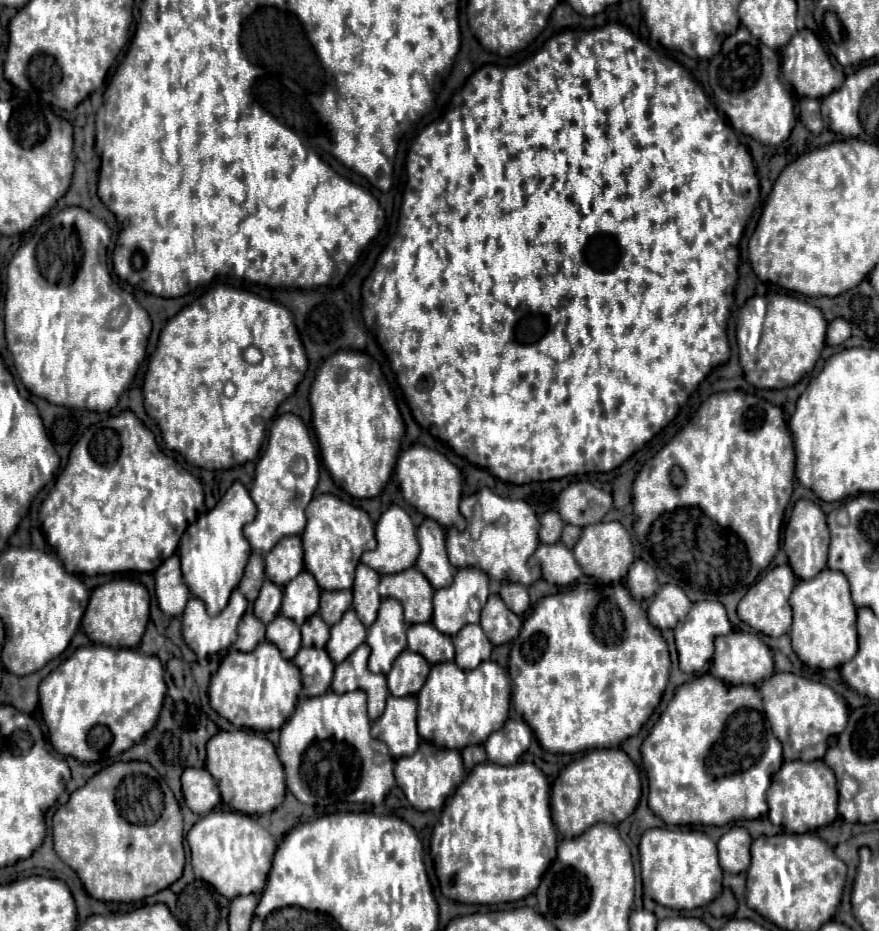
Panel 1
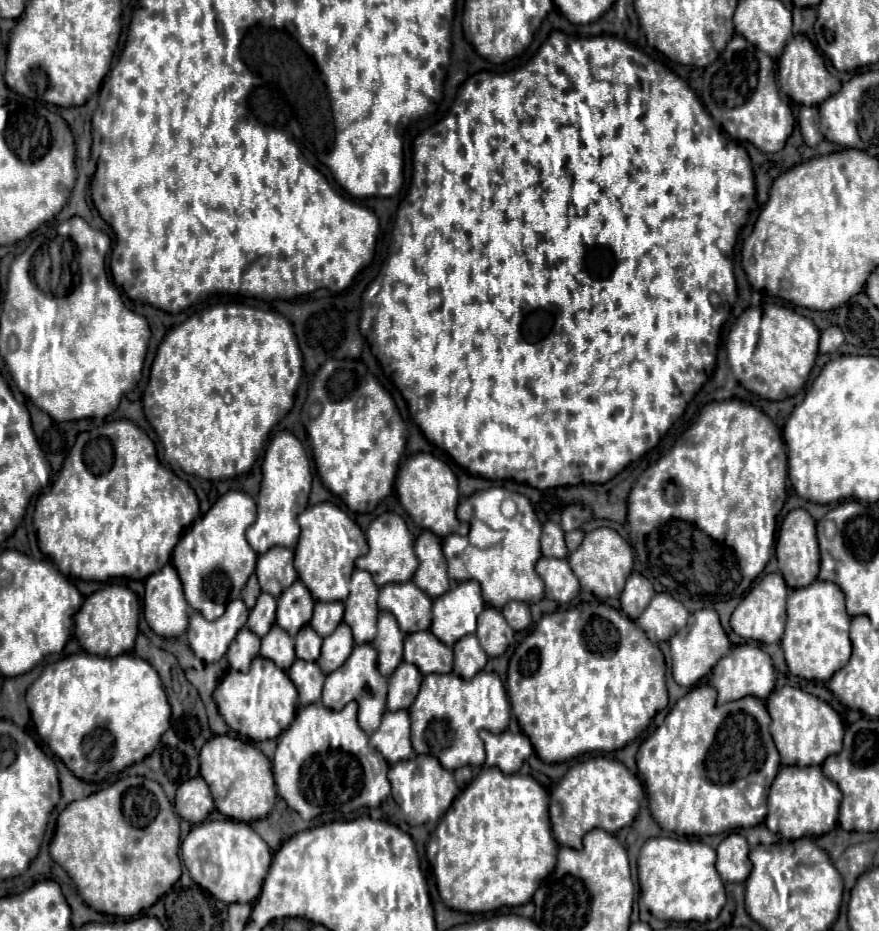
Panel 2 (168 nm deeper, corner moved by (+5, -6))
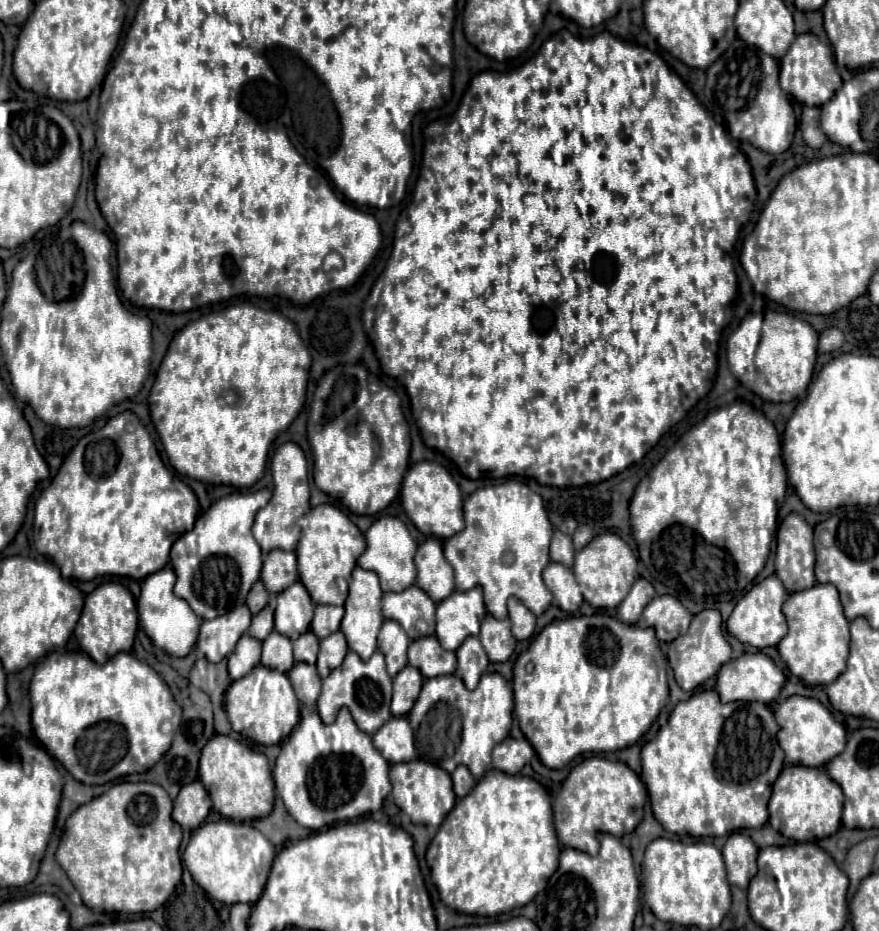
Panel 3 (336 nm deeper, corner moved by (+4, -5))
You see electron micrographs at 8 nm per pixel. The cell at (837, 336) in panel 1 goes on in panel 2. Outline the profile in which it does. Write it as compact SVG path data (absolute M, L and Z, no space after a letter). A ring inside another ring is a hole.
M830 326L820 334L820 354L836 352L844 344L844 334L838 326Z

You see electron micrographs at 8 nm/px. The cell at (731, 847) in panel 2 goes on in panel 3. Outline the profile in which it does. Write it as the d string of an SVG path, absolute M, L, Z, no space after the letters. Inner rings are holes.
M733 833L725 847L723 847L723 859L727 869L727 881L731 885L737 885L741 889L747 889L751 877L757 873L757 845L751 841L751 837Z

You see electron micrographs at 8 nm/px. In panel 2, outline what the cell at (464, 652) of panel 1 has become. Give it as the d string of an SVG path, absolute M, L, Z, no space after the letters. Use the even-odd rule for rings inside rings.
M466 634L454 644L454 674L470 680L476 672L486 666L486 652L478 644L476 634Z

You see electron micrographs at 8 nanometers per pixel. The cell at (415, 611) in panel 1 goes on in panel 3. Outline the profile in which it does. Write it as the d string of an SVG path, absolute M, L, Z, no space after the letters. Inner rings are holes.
M417 585L383 593L383 615L399 621L409 639L435 633L435 603Z

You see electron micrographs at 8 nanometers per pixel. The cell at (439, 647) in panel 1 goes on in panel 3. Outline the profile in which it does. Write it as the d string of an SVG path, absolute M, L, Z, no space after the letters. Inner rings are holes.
M435 635L419 637L409 645L409 663L415 665L423 677L439 677L455 671L457 657L439 645Z

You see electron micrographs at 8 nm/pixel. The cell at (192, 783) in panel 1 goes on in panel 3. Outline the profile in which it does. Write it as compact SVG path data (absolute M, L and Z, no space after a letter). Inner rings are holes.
M201 781L183 785L173 801L173 819L185 829L197 829L211 811L211 799Z

